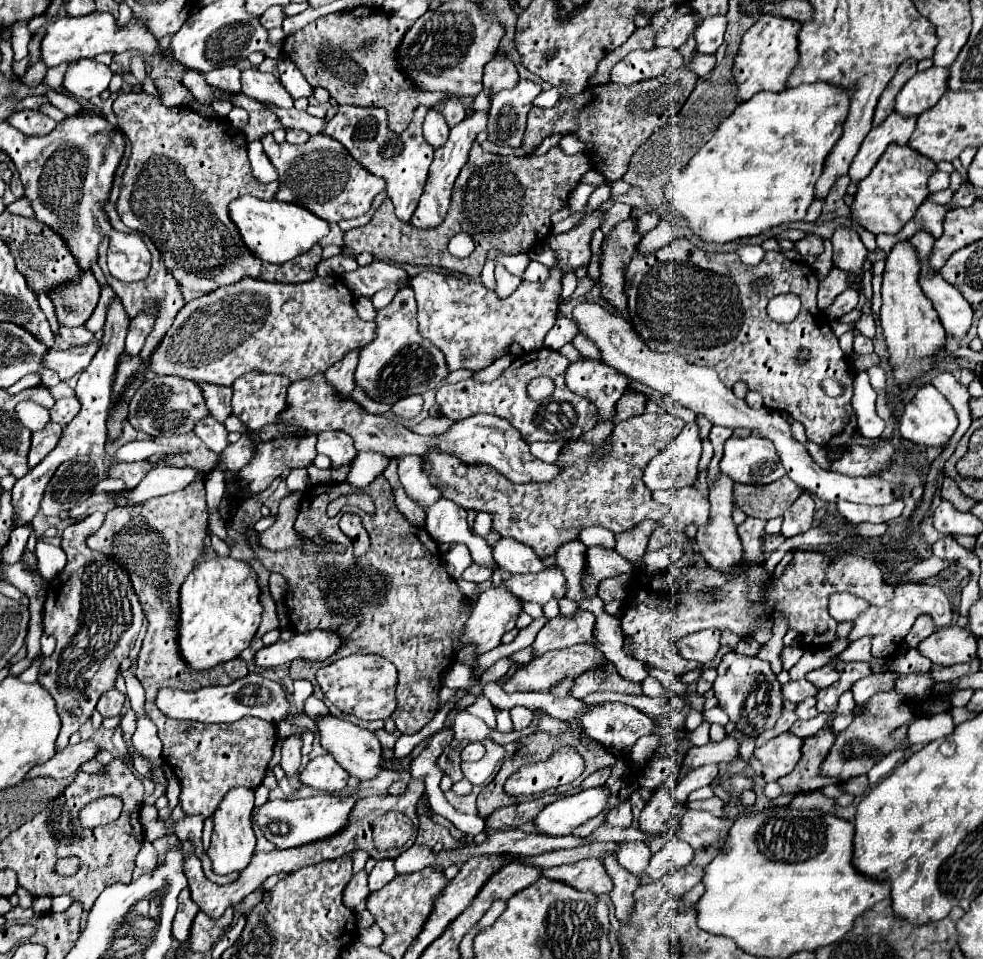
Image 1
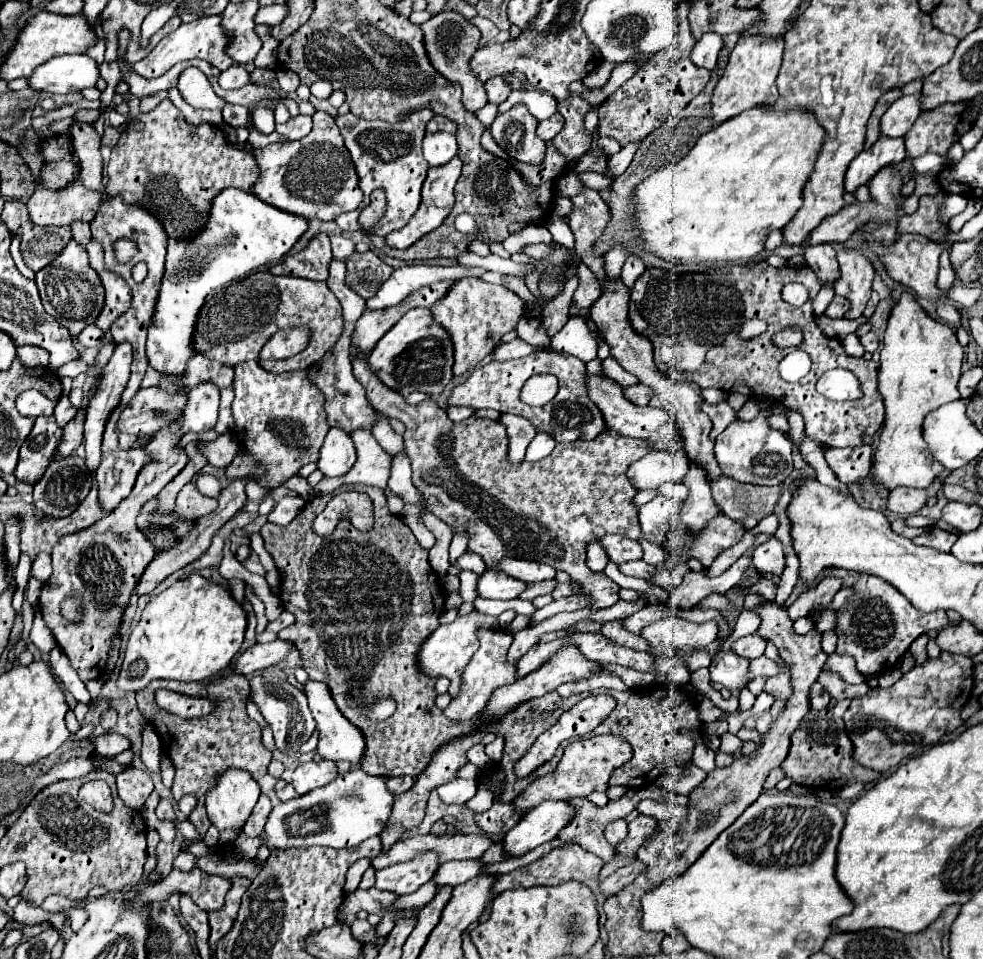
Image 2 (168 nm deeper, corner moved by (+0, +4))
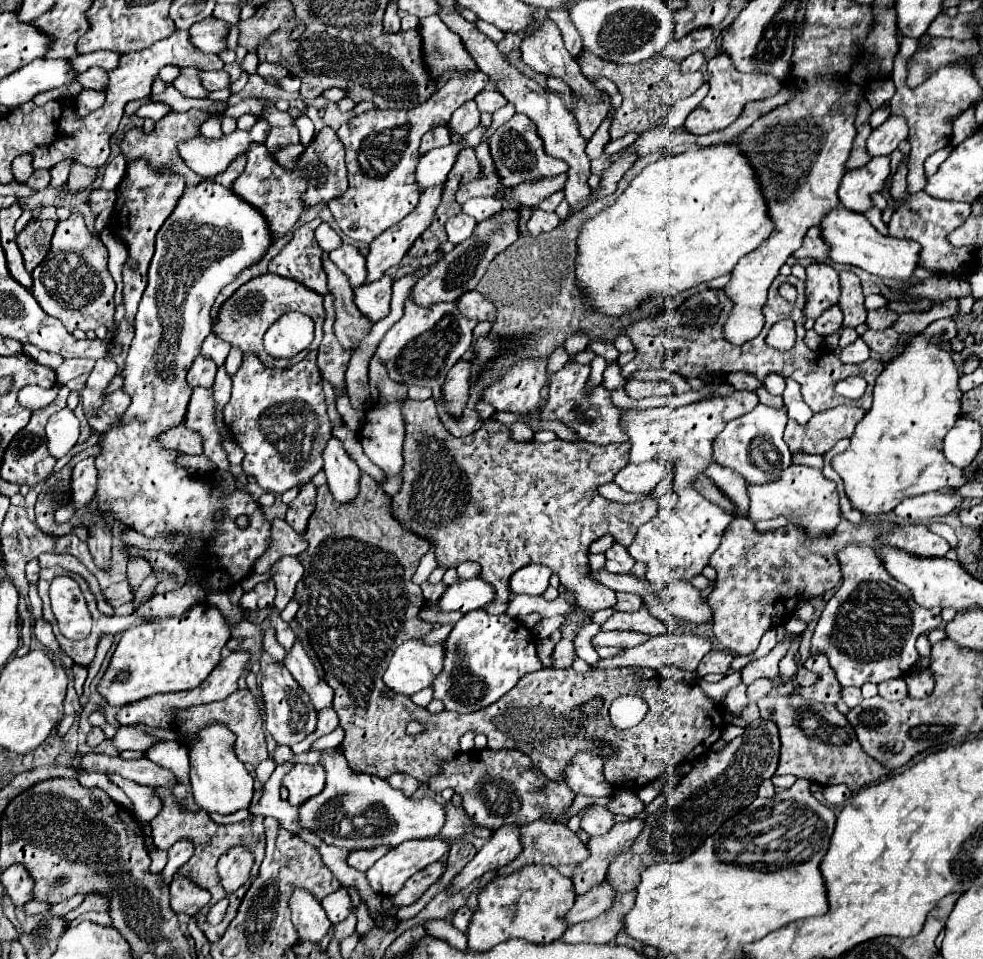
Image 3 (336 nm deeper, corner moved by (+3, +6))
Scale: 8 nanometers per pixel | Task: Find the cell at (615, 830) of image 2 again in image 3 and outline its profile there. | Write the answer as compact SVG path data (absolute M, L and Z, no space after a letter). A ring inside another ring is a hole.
M595 805L591 811L587 811L581 821L581 829L585 833L589 833L591 837L605 835L613 825L615 825L615 815L609 809L599 807L599 805Z

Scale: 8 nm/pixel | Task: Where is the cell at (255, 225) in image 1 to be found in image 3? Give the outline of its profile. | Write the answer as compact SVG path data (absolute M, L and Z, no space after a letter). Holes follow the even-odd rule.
M201 181L195 189L185 189L185 193L179 197L179 205L175 207L171 217L163 223L163 227L157 233L157 249L151 259L149 285L143 293L143 299L139 303L139 311L135 317L135 337L123 369L125 389L131 393L131 405L123 415L123 421L115 425L115 429L103 433L101 437L103 451L101 455L97 455L97 461L95 461L99 469L97 501L103 511L113 513L117 521L137 529L147 537L155 537L157 533L167 529L185 531L187 537L195 541L197 549L201 549L205 555L207 553L219 555L221 567L229 575L233 575L235 581L241 581L243 577L247 577L251 573L255 559L267 549L269 521L263 517L259 505L245 491L237 489L233 495L223 497L217 485L213 483L211 473L189 477L185 469L177 469L173 465L173 457L177 455L177 451L163 449L155 437L157 433L173 425L179 425L183 421L183 411L187 409L187 401L191 397L191 389L185 377L195 357L199 355L199 349L205 337L211 333L209 311L217 293L225 285L235 281L241 275L241 271L259 263L271 245L273 245L273 233L265 215L257 207L249 205L239 195L235 195L231 189L211 181ZM219 507L225 509L225 519L219 527L219 535L213 539L213 543L207 543L213 531L213 513ZM239 515L249 517L249 525L245 529L235 525L235 519Z

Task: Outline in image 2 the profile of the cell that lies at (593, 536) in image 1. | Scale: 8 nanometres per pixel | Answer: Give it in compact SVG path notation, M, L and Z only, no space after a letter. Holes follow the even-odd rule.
M606 535L606 537L598 539L598 541L608 551L610 561L614 561L616 565L626 563L626 561L642 559L642 547L640 547L638 541L630 541L630 539L620 537L620 535Z

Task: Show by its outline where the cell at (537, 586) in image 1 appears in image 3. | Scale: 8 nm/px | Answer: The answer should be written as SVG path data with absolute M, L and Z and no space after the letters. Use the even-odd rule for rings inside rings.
M471 577L465 581L455 581L447 587L439 599L443 611L473 611L495 601L495 589L483 577Z

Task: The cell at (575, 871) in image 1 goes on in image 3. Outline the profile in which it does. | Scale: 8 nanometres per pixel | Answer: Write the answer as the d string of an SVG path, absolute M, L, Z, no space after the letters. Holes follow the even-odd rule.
M535 821L529 825L521 827L521 843L523 843L523 853L507 867L497 871L497 877L511 875L527 865L579 865L589 857L589 849L581 843L577 833L573 833L567 825L563 823L553 823L553 821Z

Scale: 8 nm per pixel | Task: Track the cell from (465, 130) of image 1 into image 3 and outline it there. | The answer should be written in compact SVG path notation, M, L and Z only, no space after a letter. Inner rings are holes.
M433 185L433 187L425 189L425 191L421 193L421 201L419 201L419 205L415 207L415 211L409 213L399 225L387 229L383 235L379 235L379 237L371 243L369 255L367 255L367 271L369 271L367 283L377 281L377 279L385 273L385 269L397 265L397 263L403 259L403 255L411 249L411 245L415 243L415 239L433 223L433 217L435 217L435 211L437 211L439 203L441 203L441 197L443 197L443 185Z

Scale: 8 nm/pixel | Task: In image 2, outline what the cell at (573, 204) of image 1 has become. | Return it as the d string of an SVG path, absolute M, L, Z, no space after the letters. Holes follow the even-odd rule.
M634 141L634 143L628 143L620 153L616 153L616 155L612 155L610 159L608 159L608 169L610 169L610 175L614 175L614 177L618 177L628 165L630 165L630 161L632 161L632 157L634 157L634 153L638 151L638 147L640 147L640 141Z

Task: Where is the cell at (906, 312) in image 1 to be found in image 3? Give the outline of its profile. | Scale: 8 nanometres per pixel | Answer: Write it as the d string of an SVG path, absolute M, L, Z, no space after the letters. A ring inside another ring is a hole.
M937 319L937 323L927 325L925 331L905 343L899 355L885 363L883 373L875 381L871 411L855 427L849 449L831 461L833 469L843 477L845 493L859 511L893 511L903 497L937 491L941 487L959 487L965 483L961 469L951 465L943 453L943 437L959 417L959 403L963 395L959 389L959 367L953 361L951 351L945 349L955 335L957 327L953 319Z

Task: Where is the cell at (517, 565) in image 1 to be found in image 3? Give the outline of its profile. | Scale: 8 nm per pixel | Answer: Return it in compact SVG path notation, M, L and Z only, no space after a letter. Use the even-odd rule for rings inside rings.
M525 565L509 579L509 589L513 593L527 593L527 595L541 595L549 587L551 569L545 565Z

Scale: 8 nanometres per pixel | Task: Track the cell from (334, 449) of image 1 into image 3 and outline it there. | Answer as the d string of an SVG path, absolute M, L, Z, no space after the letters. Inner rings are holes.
M331 437L323 451L323 471L327 475L327 485L333 497L341 503L347 503L357 493L357 483L361 469L349 457L343 443L337 437Z

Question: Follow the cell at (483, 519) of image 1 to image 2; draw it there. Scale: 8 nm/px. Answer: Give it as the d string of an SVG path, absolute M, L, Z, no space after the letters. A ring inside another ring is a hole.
M454 535L452 543L450 543L450 565L456 565L456 559L466 551L466 535Z

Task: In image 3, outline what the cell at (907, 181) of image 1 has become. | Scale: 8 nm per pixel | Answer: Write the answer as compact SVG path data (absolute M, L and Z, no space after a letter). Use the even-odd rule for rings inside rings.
M815 225L807 231L801 249L795 251L797 259L809 257L809 259L817 259L817 261L829 261L829 245L821 235L821 227Z

